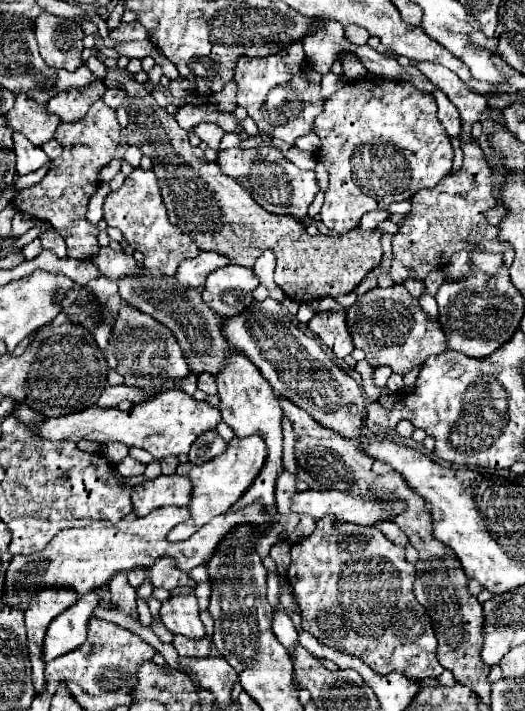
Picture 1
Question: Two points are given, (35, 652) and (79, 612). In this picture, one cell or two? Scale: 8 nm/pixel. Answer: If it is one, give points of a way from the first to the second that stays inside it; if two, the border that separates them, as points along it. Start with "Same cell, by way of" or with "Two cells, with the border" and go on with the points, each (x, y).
Two cells, with the border (46, 662), (43, 660), (43, 644), (48, 625), (60, 613), (72, 607), (74, 603), (77, 603), (79, 596)

